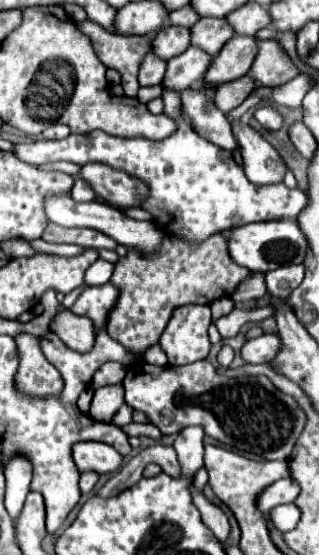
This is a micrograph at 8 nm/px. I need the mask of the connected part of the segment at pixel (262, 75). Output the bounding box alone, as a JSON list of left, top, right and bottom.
[250,40,302,88]

